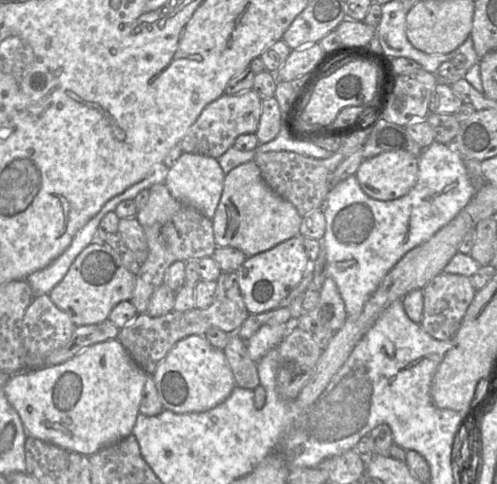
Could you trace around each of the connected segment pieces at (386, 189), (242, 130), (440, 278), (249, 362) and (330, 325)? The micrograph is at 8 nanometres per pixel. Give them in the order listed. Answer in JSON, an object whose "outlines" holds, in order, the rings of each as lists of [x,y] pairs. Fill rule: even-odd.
{"outlines":[[[[384,152],[364,159],[356,178],[364,193],[379,201],[405,196],[416,185],[419,157],[409,153]]],[[[251,89],[236,95],[223,94],[208,104],[181,140],[183,152],[200,153],[218,159],[242,134],[254,134],[260,123],[262,99]]],[[[442,271],[430,280],[422,290],[423,314],[421,327],[437,340],[452,340],[476,293],[471,278]]],[[[230,334],[223,351],[232,370],[236,386],[256,389],[260,385],[257,363],[249,356],[246,341],[237,334]]],[[[327,277],[320,290],[317,305],[298,318],[291,318],[287,325],[287,335],[296,327],[312,333],[319,327],[337,332],[348,317],[344,301],[333,278]]]]}

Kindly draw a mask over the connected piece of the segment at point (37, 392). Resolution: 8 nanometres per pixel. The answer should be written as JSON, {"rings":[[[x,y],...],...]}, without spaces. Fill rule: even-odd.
{"rings":[[[111,339],[85,348],[64,363],[11,375],[4,386],[4,393],[19,414],[28,436],[91,456],[132,434],[148,377],[150,375],[134,361],[122,343],[118,339]]]}

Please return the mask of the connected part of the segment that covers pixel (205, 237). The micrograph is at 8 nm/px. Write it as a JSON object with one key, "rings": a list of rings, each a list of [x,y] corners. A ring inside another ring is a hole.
{"rings":[[[163,182],[153,185],[149,191],[146,205],[135,216],[144,229],[148,245],[148,256],[136,274],[136,284],[130,299],[139,314],[147,313],[150,298],[163,285],[168,267],[176,261],[199,260],[212,256],[217,248],[211,219],[175,199]]]}

